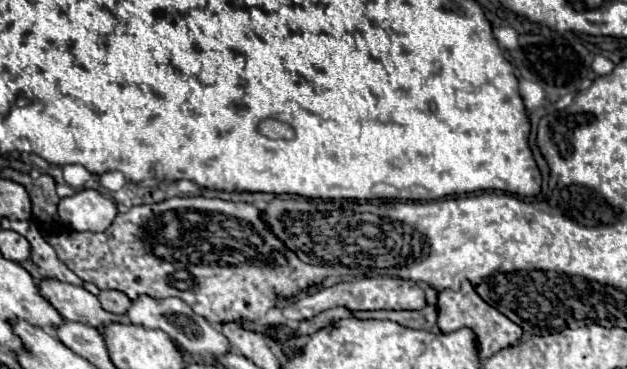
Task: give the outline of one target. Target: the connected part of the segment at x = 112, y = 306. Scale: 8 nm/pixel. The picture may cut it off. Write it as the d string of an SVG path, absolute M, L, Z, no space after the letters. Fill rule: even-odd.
M100 290L98 300L104 310L114 312L114 314L126 314L126 310L130 306L130 298L118 290Z

